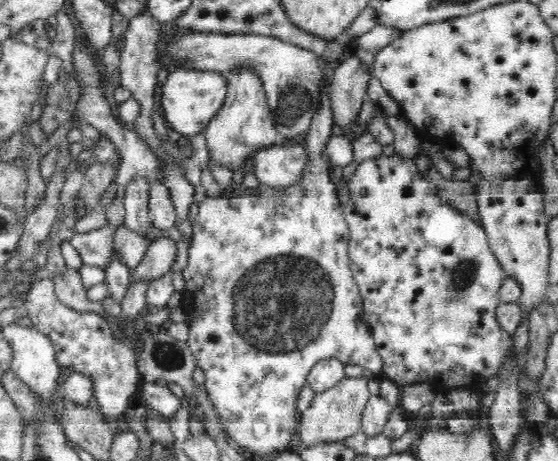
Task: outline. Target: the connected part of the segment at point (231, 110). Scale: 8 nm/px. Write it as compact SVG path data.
M242 64L224 74L227 81L227 95L219 114L208 123L203 135L206 138L206 150L210 166L222 166L238 170L251 154L258 149L280 145L280 136L272 122L272 113L268 107L263 81L256 67Z

